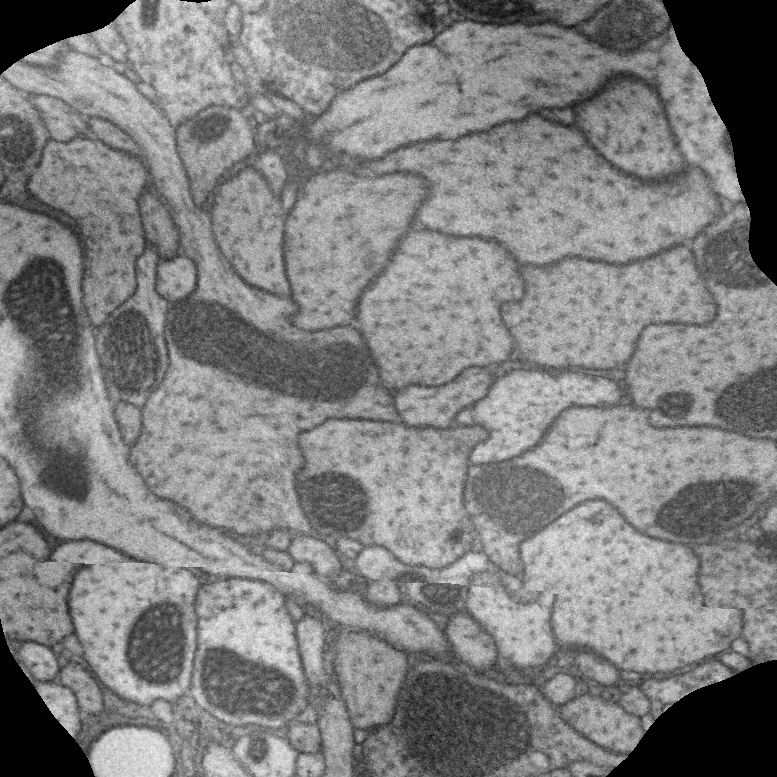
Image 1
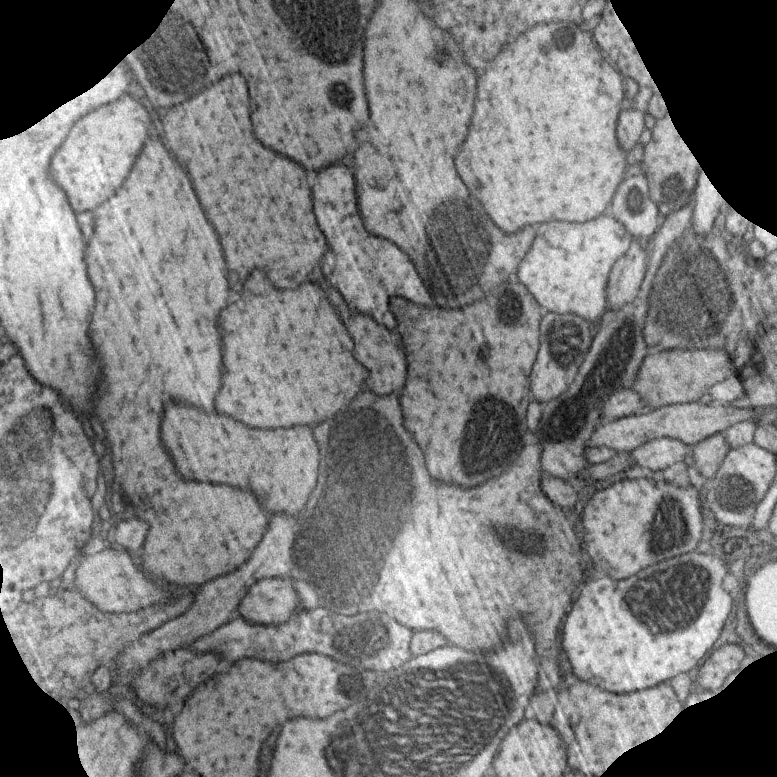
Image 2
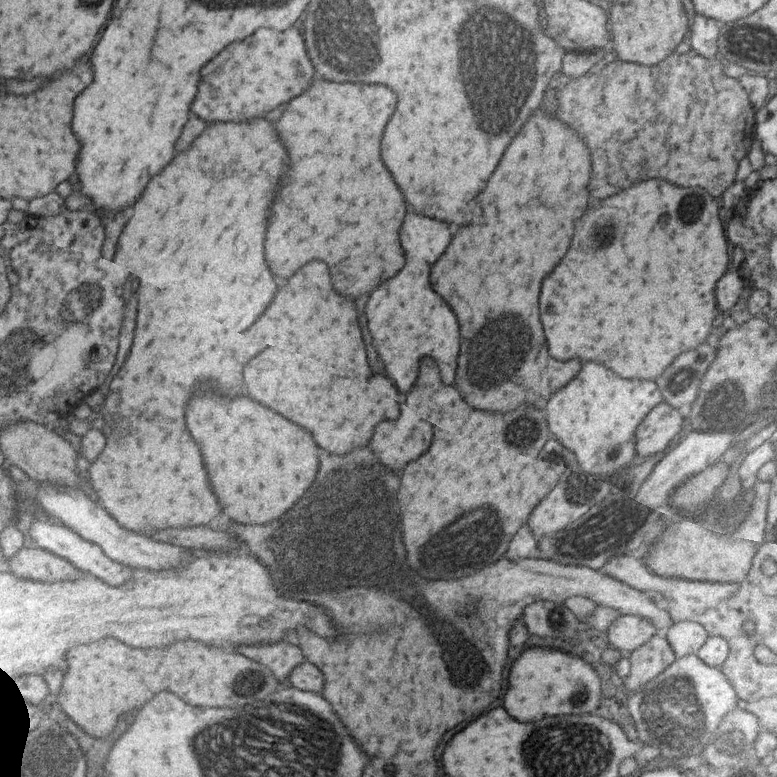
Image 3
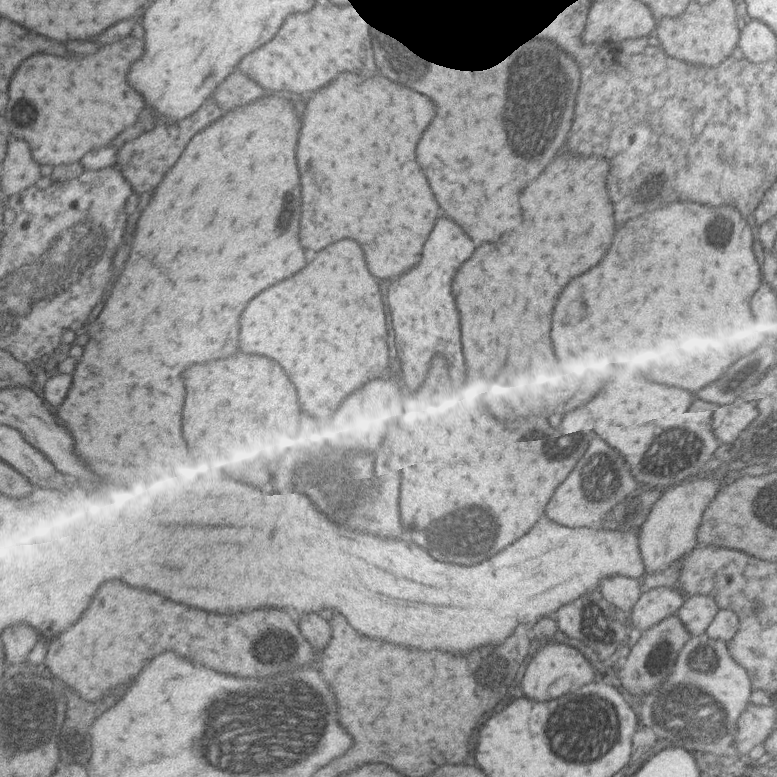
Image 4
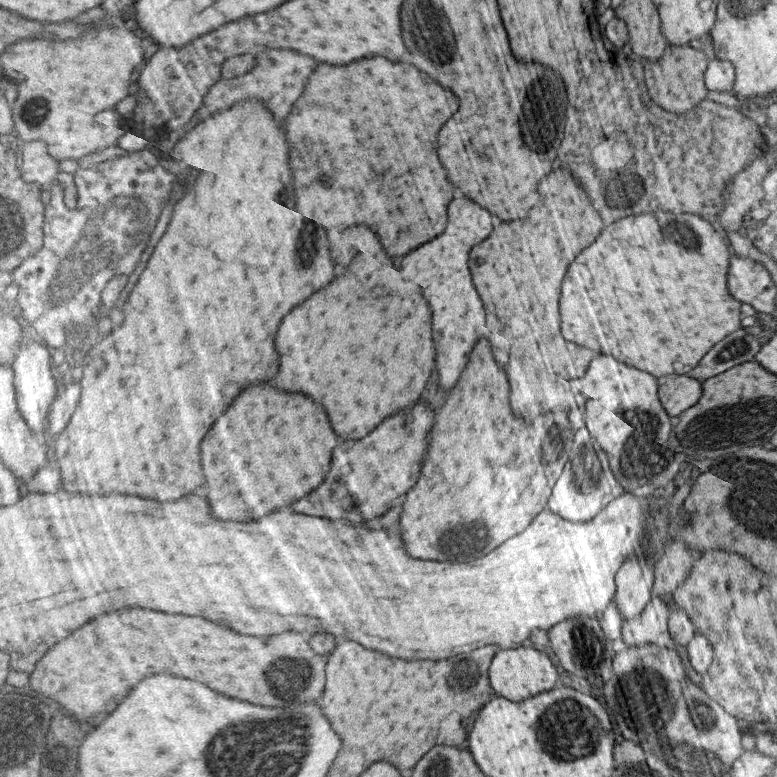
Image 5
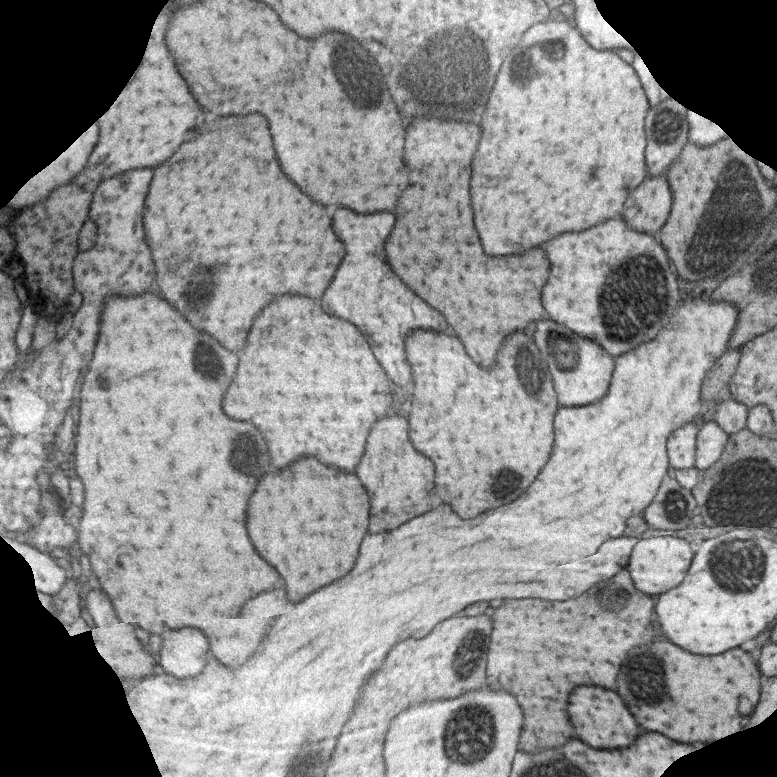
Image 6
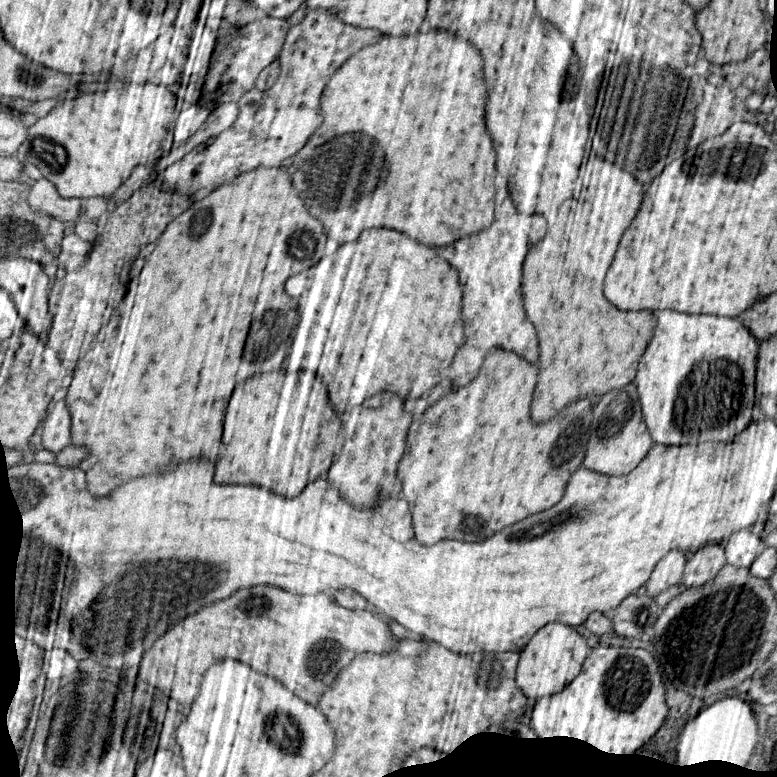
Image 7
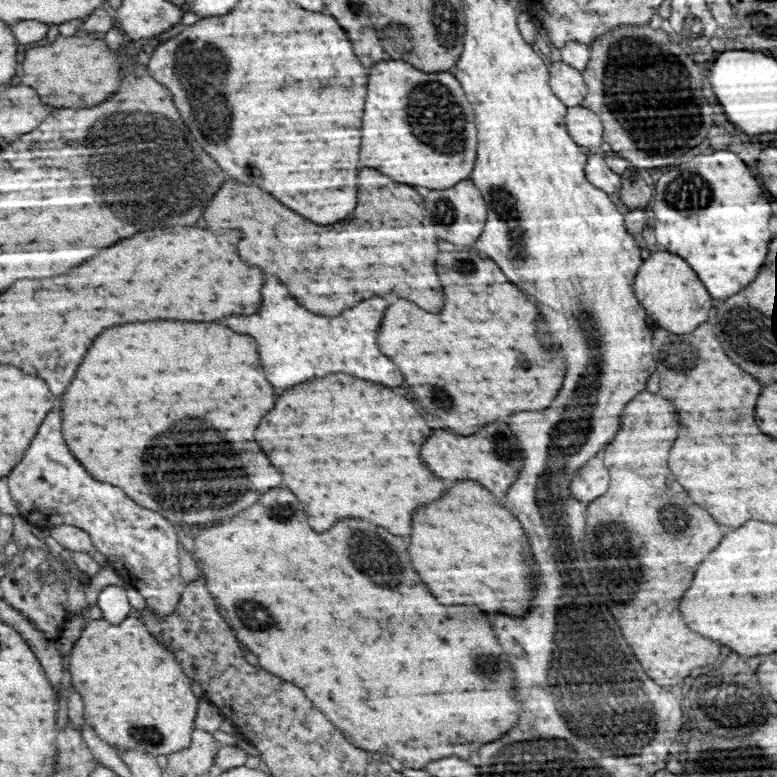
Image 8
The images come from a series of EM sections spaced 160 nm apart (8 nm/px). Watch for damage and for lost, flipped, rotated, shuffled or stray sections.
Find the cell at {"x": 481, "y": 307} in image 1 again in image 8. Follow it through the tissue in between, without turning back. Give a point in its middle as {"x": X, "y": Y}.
{"x": 348, "y": 447}

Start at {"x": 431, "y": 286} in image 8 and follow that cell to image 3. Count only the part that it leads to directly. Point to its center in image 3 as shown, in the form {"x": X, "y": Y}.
{"x": 492, "y": 274}

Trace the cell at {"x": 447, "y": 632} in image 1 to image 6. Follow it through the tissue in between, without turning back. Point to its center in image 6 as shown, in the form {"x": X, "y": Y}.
{"x": 646, "y": 209}

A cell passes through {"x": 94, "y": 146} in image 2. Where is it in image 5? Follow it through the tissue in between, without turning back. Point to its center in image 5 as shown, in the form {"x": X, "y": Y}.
{"x": 356, "y": 15}

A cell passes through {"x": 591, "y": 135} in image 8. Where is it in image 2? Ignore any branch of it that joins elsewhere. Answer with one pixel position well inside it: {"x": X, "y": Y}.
{"x": 657, "y": 455}

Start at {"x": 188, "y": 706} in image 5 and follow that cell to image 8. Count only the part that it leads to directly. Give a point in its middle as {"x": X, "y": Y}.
{"x": 756, "y": 592}

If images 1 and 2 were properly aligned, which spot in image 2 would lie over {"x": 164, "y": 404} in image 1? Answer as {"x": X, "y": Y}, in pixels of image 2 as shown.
{"x": 416, "y": 600}

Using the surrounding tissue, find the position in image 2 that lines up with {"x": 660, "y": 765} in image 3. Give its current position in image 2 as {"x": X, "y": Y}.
{"x": 769, "y": 557}

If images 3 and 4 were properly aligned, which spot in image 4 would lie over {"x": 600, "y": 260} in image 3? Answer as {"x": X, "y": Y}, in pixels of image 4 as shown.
{"x": 626, "y": 275}

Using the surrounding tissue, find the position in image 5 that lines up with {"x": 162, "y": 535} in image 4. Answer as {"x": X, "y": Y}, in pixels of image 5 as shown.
{"x": 135, "y": 567}

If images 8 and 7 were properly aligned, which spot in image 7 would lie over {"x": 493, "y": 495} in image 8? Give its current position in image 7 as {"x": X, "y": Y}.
{"x": 326, "y": 484}

